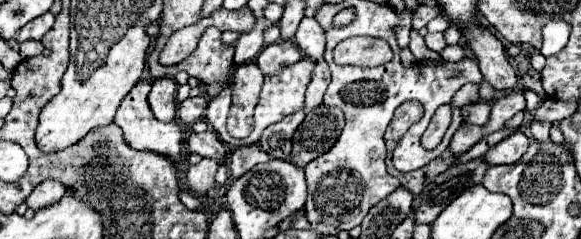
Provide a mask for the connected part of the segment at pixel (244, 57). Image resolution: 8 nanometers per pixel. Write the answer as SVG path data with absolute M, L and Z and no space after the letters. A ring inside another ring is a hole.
M256 20L254 24L254 30L246 32L240 36L238 44L236 44L236 56L234 56L234 62L240 66L242 62L250 62L258 56L258 52L262 50L264 46L264 30L270 28L270 26L278 26L280 22L272 22L272 20Z

